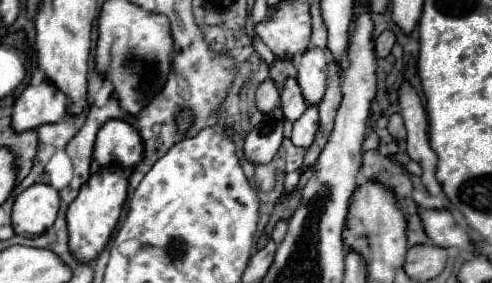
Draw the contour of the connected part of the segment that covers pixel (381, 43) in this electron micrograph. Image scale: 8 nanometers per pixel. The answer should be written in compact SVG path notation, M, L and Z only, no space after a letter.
M383 31L383 33L375 39L375 55L377 55L377 59L389 57L393 45L395 45L395 35L393 35L391 31Z

